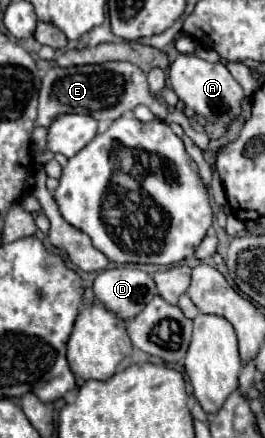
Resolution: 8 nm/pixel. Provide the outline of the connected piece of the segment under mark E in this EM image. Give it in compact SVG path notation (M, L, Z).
M105 62L105 64L71 66L71 68L53 66L43 76L43 84L39 90L37 124L47 128L57 116L63 116L63 114L87 114L87 116L93 116L95 120L113 122L125 112L131 112L139 104L145 104L147 108L151 108L151 112L159 120L169 122L167 108L149 94L147 74L131 62Z

